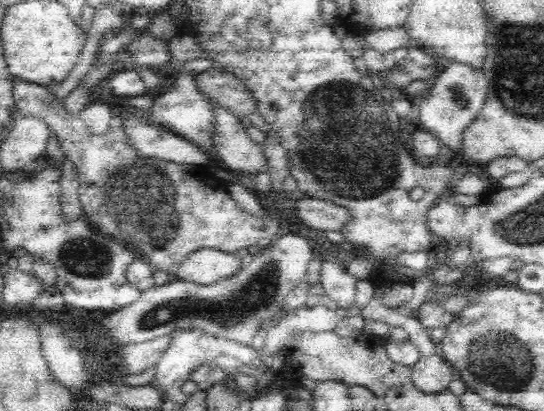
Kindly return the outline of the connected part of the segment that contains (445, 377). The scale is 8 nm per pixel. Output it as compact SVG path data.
M440 354L421 356L411 368L411 379L418 390L434 394L448 390L448 384L454 380L453 368Z

